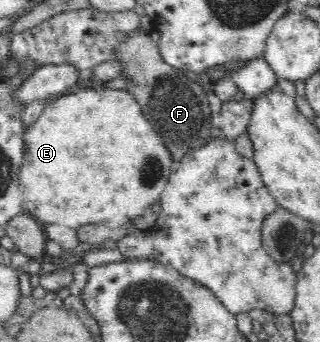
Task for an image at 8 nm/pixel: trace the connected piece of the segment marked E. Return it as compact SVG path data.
M82 88L72 89L70 92L52 98L47 107L24 131L25 164L20 168L20 189L24 196L24 210L38 219L42 224L64 224L76 229L84 224L95 224L103 220L113 220L113 216L121 214L119 218L141 216L151 204L160 200L160 196L169 182L169 176L174 163L173 155L169 147L163 144L163 138L157 134L157 130L149 124L147 118L143 118L143 110L135 96L127 90L115 90L115 88Z

